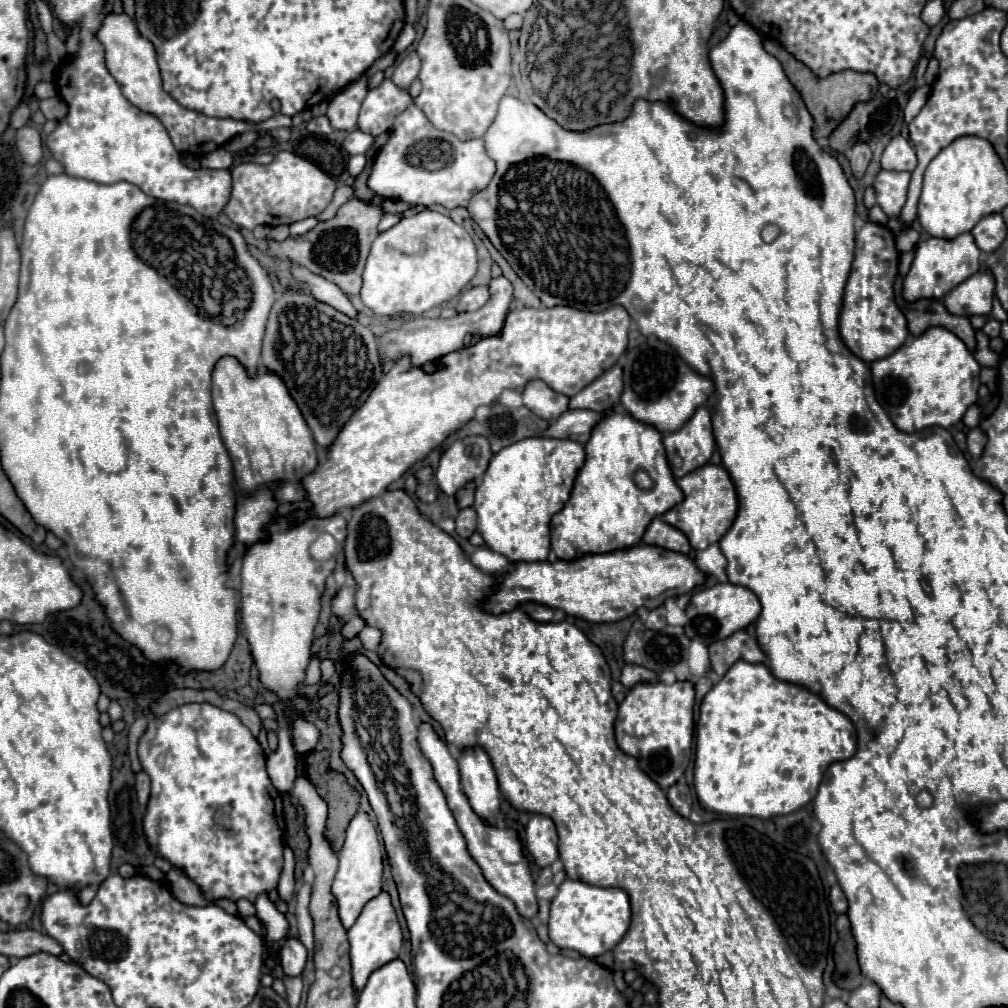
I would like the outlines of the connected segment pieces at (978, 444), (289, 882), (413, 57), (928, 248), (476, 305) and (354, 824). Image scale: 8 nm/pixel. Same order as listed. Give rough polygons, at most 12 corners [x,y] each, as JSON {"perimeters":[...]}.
{"perimeters":[[[981,428],[967,434],[967,450],[973,460],[981,456],[987,436]],[[283,844],[283,872],[279,878],[279,896],[293,896],[293,852]],[[415,52],[407,54],[393,74],[393,82],[409,90],[417,78],[421,60]],[[969,232],[919,242],[903,298],[943,298],[979,272]],[[487,286],[461,292],[457,312],[479,310],[489,300]],[[365,812],[347,826],[333,896],[349,930],[381,892],[383,848]]]}

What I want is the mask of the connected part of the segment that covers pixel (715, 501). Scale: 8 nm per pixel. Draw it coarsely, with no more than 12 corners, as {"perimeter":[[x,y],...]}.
{"perimeter":[[725,468],[677,480],[685,498],[661,518],[693,550],[719,542],[737,514]]}

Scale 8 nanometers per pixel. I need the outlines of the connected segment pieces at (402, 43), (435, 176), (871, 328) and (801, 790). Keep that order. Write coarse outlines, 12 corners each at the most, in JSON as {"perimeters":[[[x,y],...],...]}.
{"perimeters":[[[405,24],[393,50],[407,52],[415,40],[415,28]],[[397,116],[367,186],[421,206],[467,206],[491,182],[483,140]],[[891,228],[857,234],[839,332],[873,362],[909,336]],[[737,660],[705,694],[705,810],[795,812],[857,732],[805,686]]]}

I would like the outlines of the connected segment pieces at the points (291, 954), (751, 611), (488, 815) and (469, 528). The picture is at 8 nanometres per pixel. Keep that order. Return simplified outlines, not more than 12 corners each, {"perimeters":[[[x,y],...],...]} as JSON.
{"perimeters":[[[299,938],[283,940],[279,960],[287,976],[299,976],[307,950]],[[725,582],[685,608],[685,634],[723,640],[761,612],[753,592]],[[481,746],[459,754],[461,786],[487,822],[499,814],[499,786]],[[463,508],[455,518],[457,534],[469,538],[477,528],[473,508]]]}

